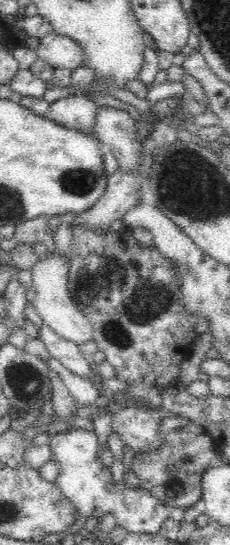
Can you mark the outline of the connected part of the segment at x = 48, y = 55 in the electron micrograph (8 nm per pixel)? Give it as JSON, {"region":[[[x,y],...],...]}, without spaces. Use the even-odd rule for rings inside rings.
{"region":[[[51,32],[36,42],[36,53],[49,66],[73,71],[84,66],[83,49],[70,38]]]}

